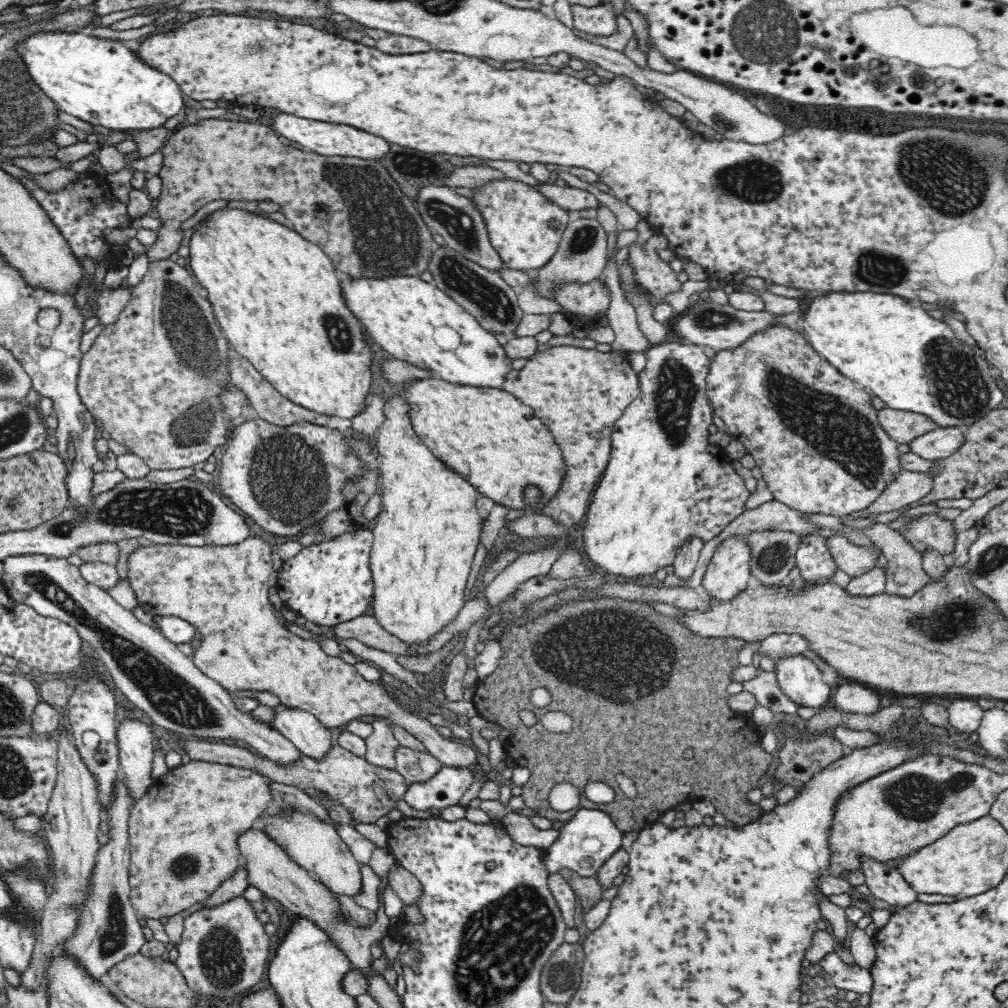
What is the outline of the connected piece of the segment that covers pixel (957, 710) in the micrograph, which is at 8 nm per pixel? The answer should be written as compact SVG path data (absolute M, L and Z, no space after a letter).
M964 697L952 702L947 711L950 726L961 732L974 732L980 726L985 710L976 698Z

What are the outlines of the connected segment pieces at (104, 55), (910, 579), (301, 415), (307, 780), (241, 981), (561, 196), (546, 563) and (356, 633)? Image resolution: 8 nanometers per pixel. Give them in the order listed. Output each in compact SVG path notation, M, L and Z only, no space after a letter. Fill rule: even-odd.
M48 31L34 33L25 38L17 51L22 55L30 78L42 91L57 103L59 110L67 112L92 125L104 126L121 132L152 130L164 127L169 118L176 116L185 107L180 86L166 73L140 61L132 49L119 41L94 37L86 32L62 33Z
M886 523L870 525L865 534L883 550L887 561L886 593L911 598L932 581L924 571L920 552L904 534L892 531Z
M228 356L228 372L230 381L244 391L257 416L269 424L282 428L302 423L315 424L316 412L294 404L282 396L262 374L256 372L256 368L246 358L242 360L242 356Z
M194 737L184 740L183 743L191 760L205 760L252 769L274 782L302 790L309 798L322 805L327 812L346 809L350 812L350 826L358 823L376 823L379 818L388 814L388 810L396 800L404 798L408 788L406 779L397 770L371 765L364 757L360 758L340 745L330 746L330 750L324 756L312 758L302 754L296 762L282 766L242 744L198 740Z
M243 894L228 900L228 903L192 912L183 919L182 930L179 944L176 945L179 954L175 964L188 982L188 987L198 994L224 1000L238 998L244 994L244 990L250 990L262 980L262 974L266 972L272 954L271 937L265 932L265 924L258 919L253 902L246 899Z
M539 183L532 186L544 197L550 199L552 203L560 208L568 210L584 210L584 208L598 208L598 200L594 194L587 190L575 188L570 185L565 187L557 186L554 183Z
M553 548L522 554L486 586L484 595L487 601L489 604L496 604L530 577L551 572L557 559L557 551Z
M362 615L334 624L332 626L334 636L338 638L356 638L362 644L368 647L378 648L378 650L386 650L389 645L390 634L385 628L380 626L380 623L374 616Z

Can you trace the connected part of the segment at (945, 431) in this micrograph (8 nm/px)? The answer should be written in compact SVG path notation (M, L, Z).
M956 426L937 427L931 432L918 436L909 443L912 453L928 461L943 460L955 454L966 442L965 428Z

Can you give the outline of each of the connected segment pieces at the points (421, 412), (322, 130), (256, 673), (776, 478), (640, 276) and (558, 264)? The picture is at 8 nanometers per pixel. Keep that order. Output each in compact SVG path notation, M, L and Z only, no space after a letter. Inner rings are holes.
M434 376L410 382L406 388L406 400L410 405L410 420L422 443L453 472L463 476L476 488L479 495L492 499L508 510L527 510L523 500L524 488L536 485L544 493L543 506L548 506L560 492L566 474L564 456L548 428L526 406L508 391L498 388L472 387L450 384Z
M280 113L274 118L273 128L278 135L282 134L288 140L298 142L298 144L302 144L302 146L310 149L312 152L317 152L324 156L338 155L359 159L366 158L366 160L370 160L370 158L380 160L380 158L384 158L390 152L390 142L380 138L380 136L374 136L350 125L325 123L297 117L296 115Z
M249 536L238 544L226 546L188 546L187 544L155 544L136 546L128 554L128 575L138 604L142 610L153 616L177 616L193 624L202 634L202 643L193 655L194 664L212 680L235 694L236 690L258 690L272 692L286 707L308 711L326 728L336 728L351 720L364 716L391 718L399 727L415 736L436 757L443 767L466 768L472 771L472 782L486 778L476 760L477 749L470 744L440 735L427 719L404 708L400 708L386 695L387 686L381 681L366 681L354 665L347 664L337 656L322 651L319 639L302 639L287 629L272 610L268 600L271 576L278 570L277 557L272 553L270 543L258 536Z
M774 325L754 333L744 342L743 346L717 351L716 356L711 360L706 382L709 402L714 414L720 416L726 423L733 439L745 444L747 454L754 457L756 466L762 471L763 480L774 495L774 499L786 507L800 513L816 512L842 517L872 506L882 496L882 492L896 480L898 472L904 472L902 465L900 465L900 458L904 456L898 450L900 444L892 440L888 433L882 429L882 425L877 419L878 410L872 404L872 395L859 384L846 378L835 366L821 357L813 349L813 346L810 346L803 334L791 330L787 326Z
M655 233L649 240L639 244L634 242L630 247L629 261L635 268L635 279L646 288L656 302L682 288L682 282L676 272L664 263L656 250L669 248L667 236Z
M583 218L572 220L563 232L558 250L537 273L537 283L532 291L536 294L548 298L552 291L554 282L590 282L596 280L603 274L603 270L608 260L608 234L604 231L602 224L597 218Z

